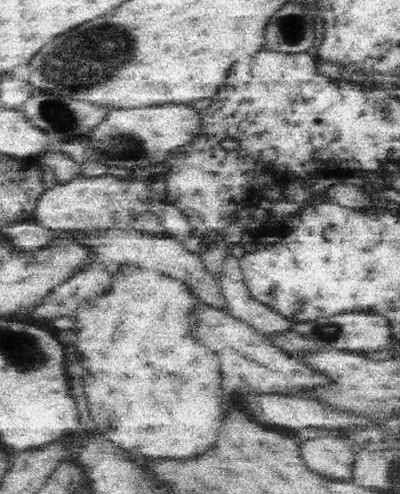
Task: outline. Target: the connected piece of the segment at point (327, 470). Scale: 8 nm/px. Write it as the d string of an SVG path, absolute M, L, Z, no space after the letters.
M320 436L298 444L298 458L314 474L348 478L353 456L351 447L330 436Z

